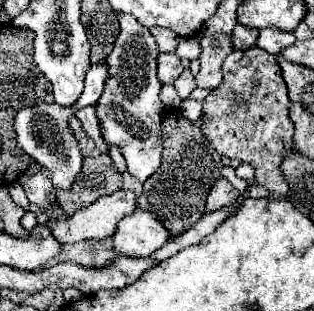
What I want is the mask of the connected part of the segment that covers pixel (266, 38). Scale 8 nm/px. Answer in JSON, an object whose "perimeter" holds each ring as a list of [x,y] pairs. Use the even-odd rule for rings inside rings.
{"perimeter":[[[262,28],[256,44],[262,50],[266,50],[268,54],[278,54],[280,50],[292,46],[294,42],[296,42],[294,32],[284,32],[284,30],[276,30],[276,28]]]}

